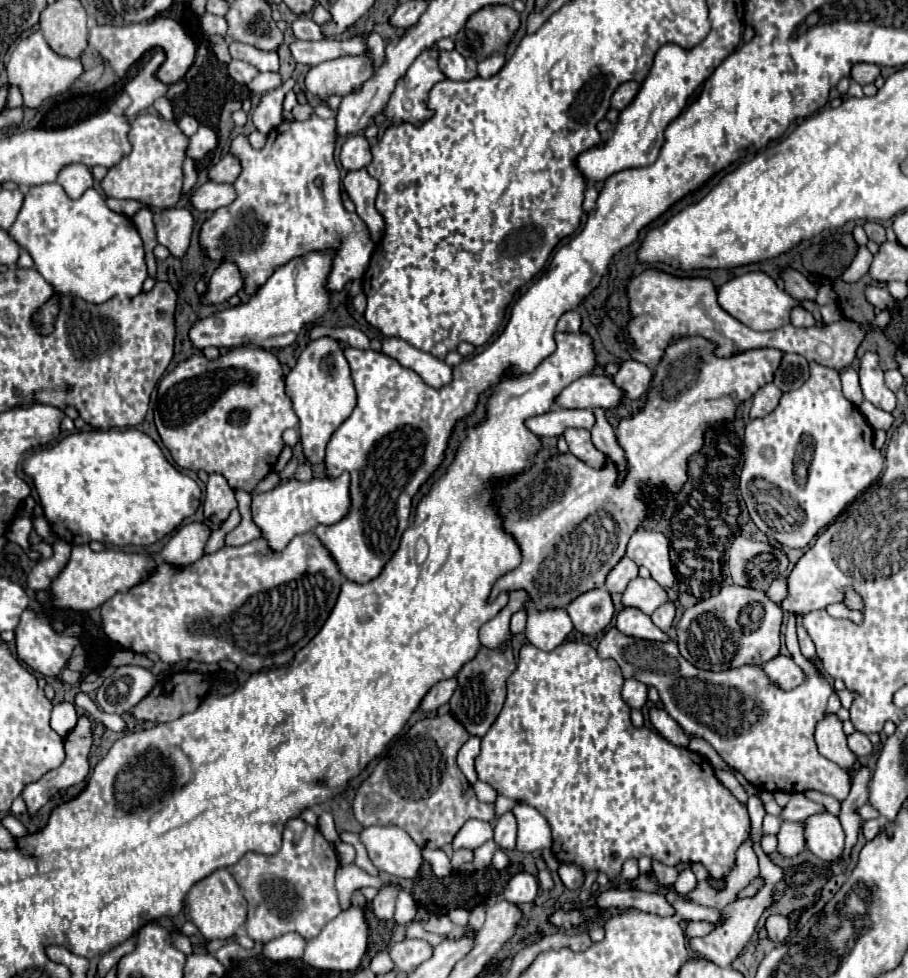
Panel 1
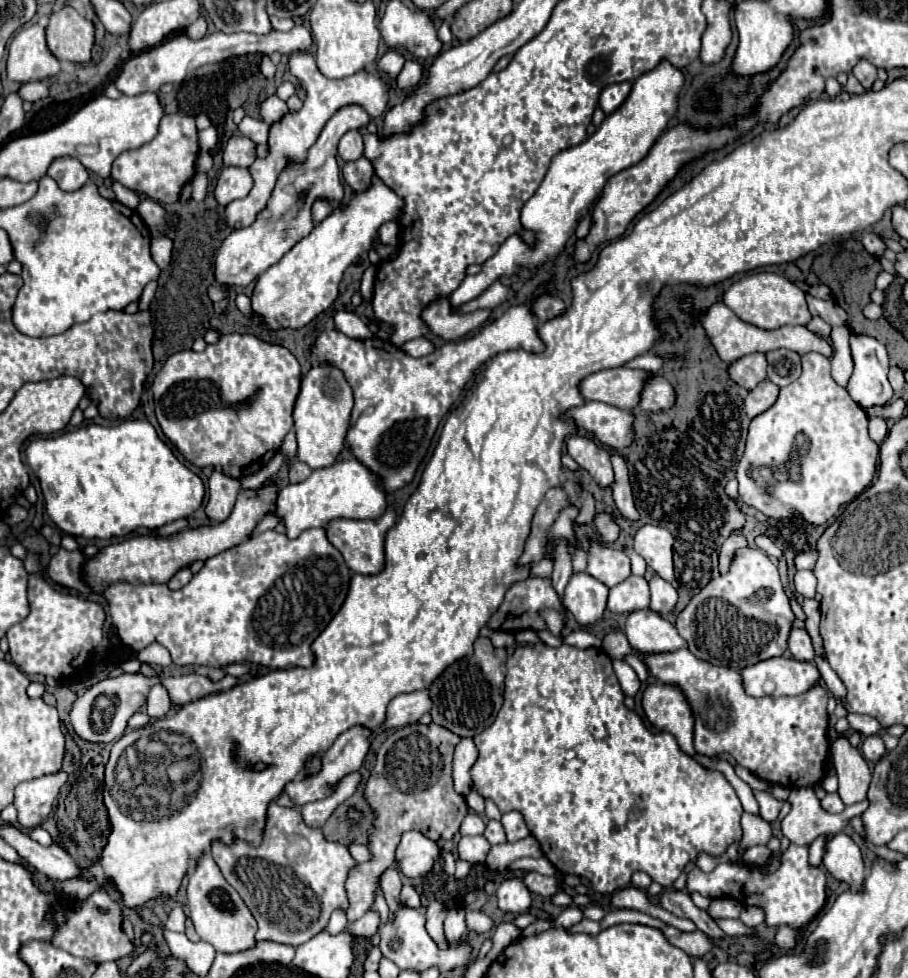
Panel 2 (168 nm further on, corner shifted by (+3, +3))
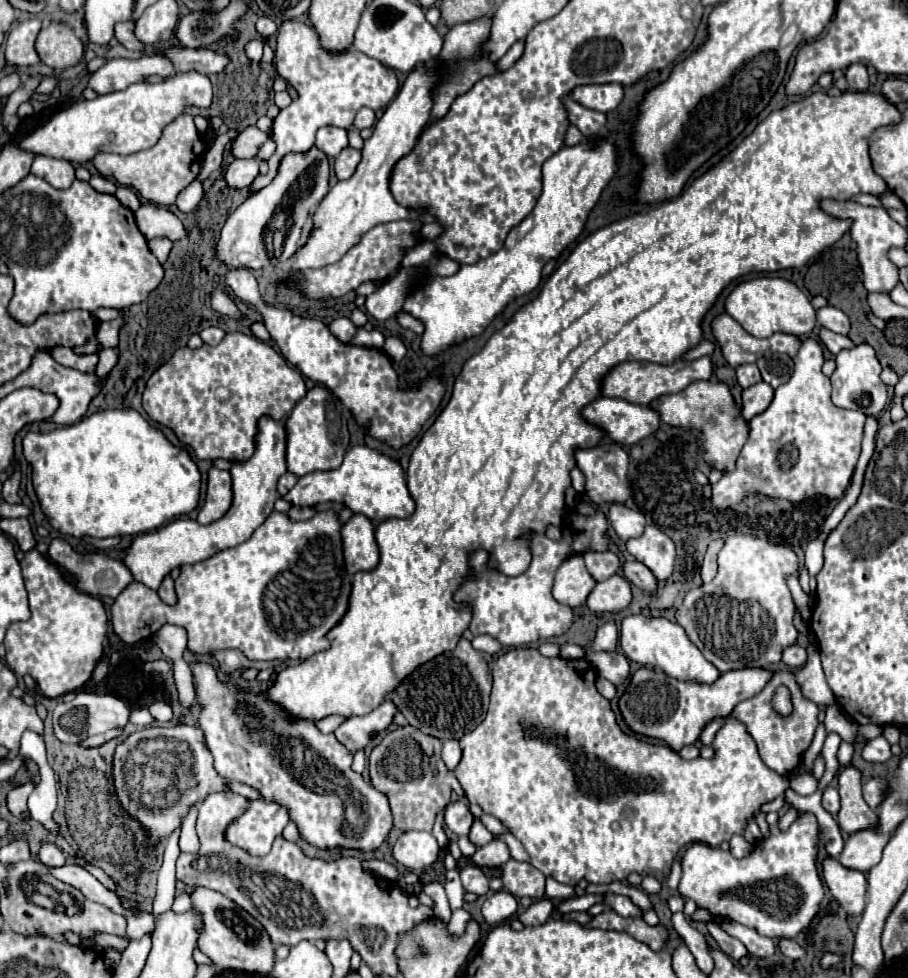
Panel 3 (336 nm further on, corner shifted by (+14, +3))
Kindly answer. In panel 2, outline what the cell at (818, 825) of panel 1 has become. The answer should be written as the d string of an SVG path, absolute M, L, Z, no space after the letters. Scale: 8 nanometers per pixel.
M844 832L834 834L826 842L826 856L822 862L836 880L850 884L852 890L862 890L866 878L864 862L860 848L852 842L850 836L846 836Z

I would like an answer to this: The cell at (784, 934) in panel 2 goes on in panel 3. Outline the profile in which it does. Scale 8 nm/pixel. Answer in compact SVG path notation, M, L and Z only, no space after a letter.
M781 938L781 940L777 942L777 948L779 948L787 958L791 958L791 960L799 960L799 958L805 956L805 950L803 950L797 942L793 942L793 940L789 940L789 938Z

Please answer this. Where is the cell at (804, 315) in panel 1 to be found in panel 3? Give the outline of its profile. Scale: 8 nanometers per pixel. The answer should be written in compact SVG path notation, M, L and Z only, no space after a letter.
M823 326L819 328L819 342L821 342L821 344L823 344L831 354L841 352L845 346L855 346L855 342L851 342L847 336L833 334L831 330L825 330Z

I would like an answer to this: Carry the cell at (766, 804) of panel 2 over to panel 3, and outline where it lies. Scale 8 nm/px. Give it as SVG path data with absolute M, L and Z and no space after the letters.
M777 812L767 814L767 822L771 828L771 836L767 840L761 840L753 854L749 858L733 858L729 852L723 852L721 848L711 848L707 844L691 844L681 860L683 876L679 884L679 892L685 898L691 898L697 902L697 906L711 910L713 914L721 918L729 918L733 922L739 922L747 928L755 928L761 936L767 938L795 938L803 928L811 924L815 914L819 912L821 900L823 900L823 882L819 878L815 858L817 858L817 820L813 814L803 814L799 820L795 820L789 830L779 832L777 828Z

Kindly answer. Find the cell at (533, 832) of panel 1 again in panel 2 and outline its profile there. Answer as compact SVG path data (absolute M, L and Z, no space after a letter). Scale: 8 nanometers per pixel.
M508 812L508 814L502 814L502 820L500 820L500 822L502 822L504 830L506 830L508 842L516 842L516 840L520 840L520 838L530 836L528 826L526 826L526 822L524 822L524 818L522 818L520 812Z

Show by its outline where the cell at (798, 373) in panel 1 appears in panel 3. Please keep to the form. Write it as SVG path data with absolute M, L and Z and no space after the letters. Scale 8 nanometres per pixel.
M773 354L767 358L759 358L757 366L763 382L767 382L773 388L785 384L793 372L793 360L787 354Z

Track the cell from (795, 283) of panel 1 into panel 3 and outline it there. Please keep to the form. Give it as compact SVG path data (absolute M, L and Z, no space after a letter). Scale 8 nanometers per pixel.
M823 306L815 314L817 314L819 326L825 326L831 332L837 332L837 334L843 334L843 336L849 332L849 318L841 310L837 310L833 306Z

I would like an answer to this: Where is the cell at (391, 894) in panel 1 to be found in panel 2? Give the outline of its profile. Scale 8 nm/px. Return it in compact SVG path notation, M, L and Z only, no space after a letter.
M366 912L360 920L348 924L348 934L352 934L352 938L372 938L378 930L380 924L380 916L378 912Z

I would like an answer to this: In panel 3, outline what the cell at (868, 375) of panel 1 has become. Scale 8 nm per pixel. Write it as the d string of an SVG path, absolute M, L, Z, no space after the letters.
M857 344L853 348L841 350L837 356L837 368L831 376L833 384L833 404L839 408L859 410L865 416L877 416L887 404L887 388L881 382L881 364L875 356L875 350L869 344Z

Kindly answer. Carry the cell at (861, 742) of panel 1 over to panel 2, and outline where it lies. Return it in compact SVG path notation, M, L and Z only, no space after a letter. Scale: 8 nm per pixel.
M878 734L868 736L868 738L862 742L862 754L864 754L866 760L878 762L878 760L886 754L886 746L884 746L882 736L878 736Z

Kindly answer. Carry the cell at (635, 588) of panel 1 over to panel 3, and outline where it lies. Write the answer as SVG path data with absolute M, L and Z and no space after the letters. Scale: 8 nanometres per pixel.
M615 574L605 582L599 582L587 598L589 610L599 614L621 612L629 606L629 602L631 602L631 586L621 574Z

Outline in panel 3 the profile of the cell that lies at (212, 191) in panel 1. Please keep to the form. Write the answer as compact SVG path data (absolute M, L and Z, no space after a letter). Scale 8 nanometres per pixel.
M251 158L251 160L235 160L227 166L225 170L225 182L229 188L237 188L243 190L247 186L251 186L253 178L259 174L259 158Z

